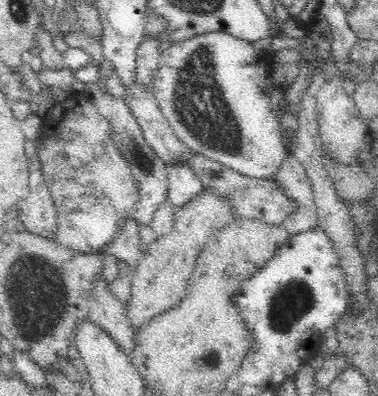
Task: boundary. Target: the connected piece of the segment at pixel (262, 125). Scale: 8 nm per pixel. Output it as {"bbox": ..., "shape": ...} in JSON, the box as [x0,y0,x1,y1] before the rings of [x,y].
{"bbox":[152,32,290,179],"shape":[[[209,32],[204,34],[199,34],[189,40],[173,43],[168,50],[161,54],[161,58],[159,59],[158,64],[158,74],[156,74],[156,80],[152,82],[152,92],[155,94],[157,98],[158,106],[166,119],[168,119],[168,123],[180,141],[184,142],[184,144],[188,145],[188,148],[193,153],[202,154],[216,162],[220,162],[232,170],[236,170],[237,173],[243,174],[247,177],[252,178],[260,178],[260,179],[274,179],[274,176],[278,170],[280,170],[280,166],[282,166],[282,162],[286,160],[287,156],[290,152],[290,146],[286,141],[286,137],[283,133],[283,129],[281,126],[281,122],[276,118],[276,112],[274,111],[274,107],[272,104],[277,100],[277,95],[274,94],[276,91],[276,86],[273,84],[270,75],[266,73],[266,62],[262,60],[262,56],[259,54],[260,52],[254,48],[247,41],[241,40],[240,38],[235,38],[231,34],[225,32]]]}

